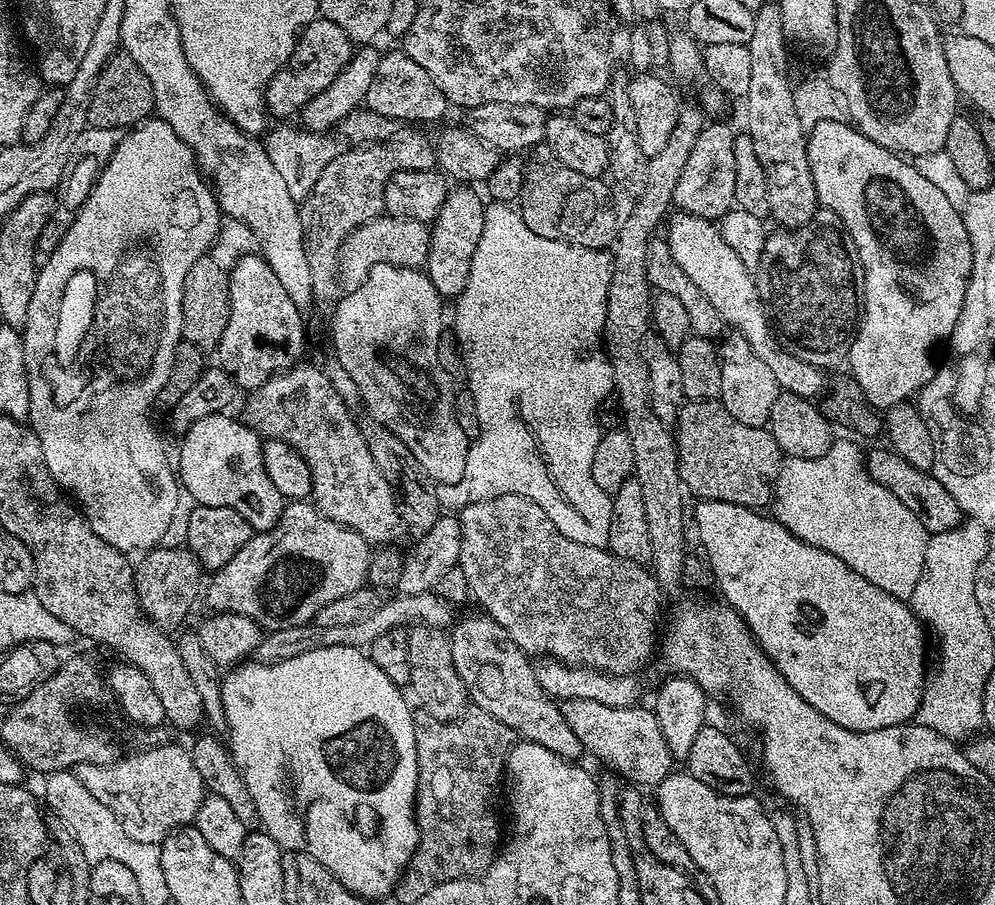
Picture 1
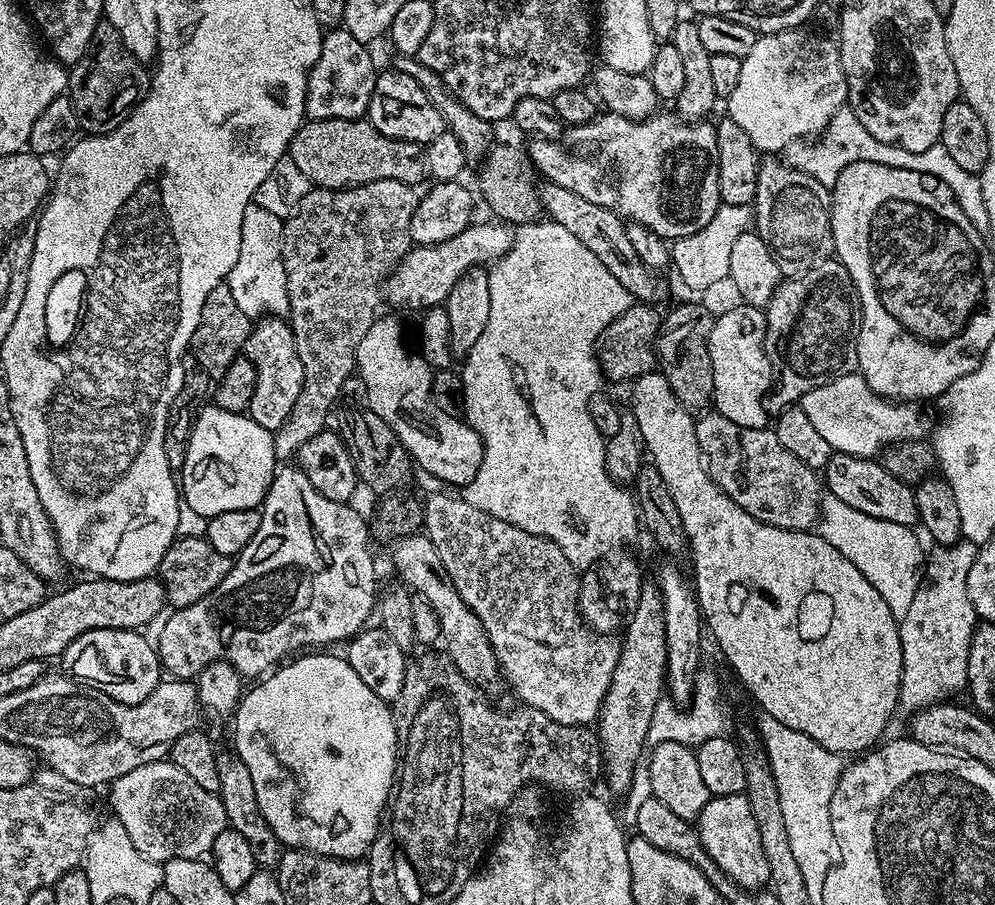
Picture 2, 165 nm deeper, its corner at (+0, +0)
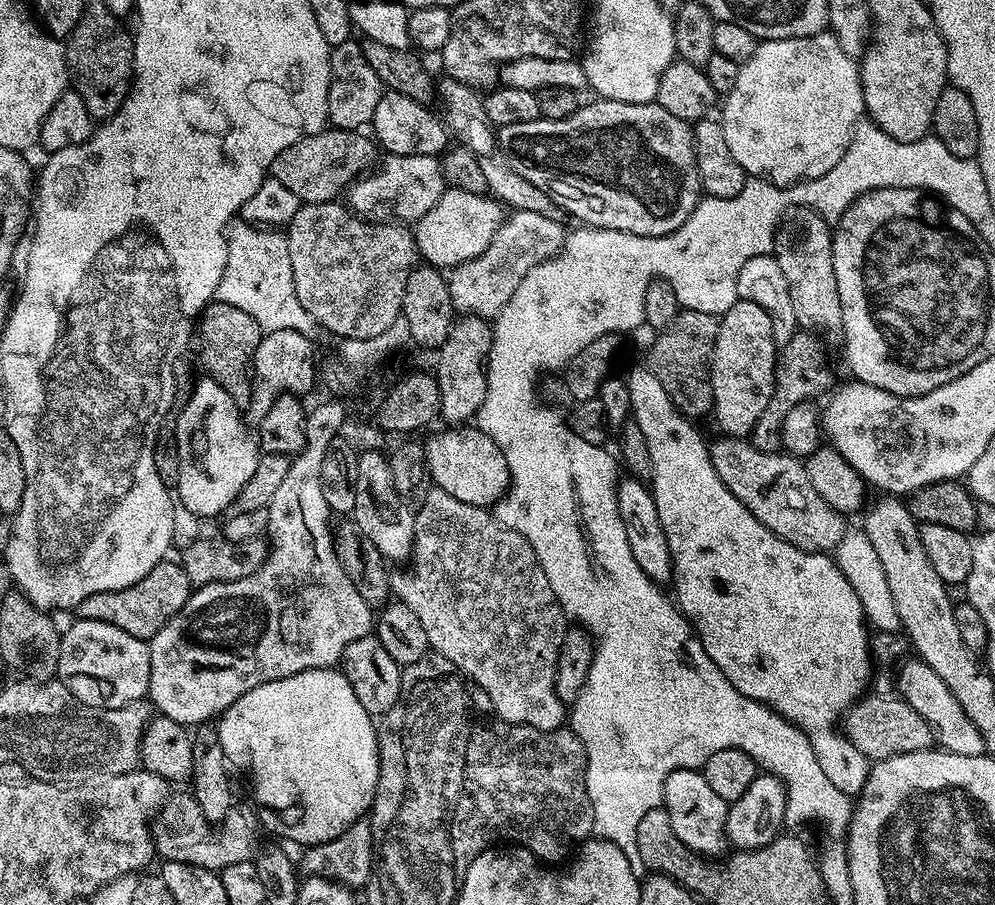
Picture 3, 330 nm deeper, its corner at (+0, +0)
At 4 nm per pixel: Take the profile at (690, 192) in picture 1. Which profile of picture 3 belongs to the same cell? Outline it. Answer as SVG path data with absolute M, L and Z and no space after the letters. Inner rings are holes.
M598 98L592 105L577 107L570 118L531 120L498 129L496 140L506 162L526 182L548 193L565 213L589 228L618 230L635 236L668 236L690 218L702 199L700 175L696 165L693 125L674 118L655 102L631 104Z

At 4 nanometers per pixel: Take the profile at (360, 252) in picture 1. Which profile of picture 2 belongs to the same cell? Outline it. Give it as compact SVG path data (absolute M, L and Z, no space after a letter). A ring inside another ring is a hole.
M503 222L492 224L469 224L462 234L454 234L441 244L421 244L408 249L399 264L392 269L386 281L386 300L400 308L423 310L443 305L454 282L462 278L471 268L491 266L508 252L514 235L513 229Z

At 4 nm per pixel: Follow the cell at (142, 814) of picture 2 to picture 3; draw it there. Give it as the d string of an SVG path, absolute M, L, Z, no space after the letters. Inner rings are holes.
M173 791L164 802L162 815L153 821L153 849L159 857L163 857L163 861L186 862L215 872L227 865L233 865L234 862L252 860L256 852L252 844L254 838L248 834L248 826L238 812L236 810L227 815L222 826L224 832L215 835L212 830L213 823L202 814L191 791Z

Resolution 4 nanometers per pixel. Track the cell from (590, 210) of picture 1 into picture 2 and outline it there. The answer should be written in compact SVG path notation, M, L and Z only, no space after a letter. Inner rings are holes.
M500 142L493 143L492 147L489 149L487 156L485 156L482 164L479 165L478 171L480 171L480 192L478 188L478 196L484 199L484 204L489 208L490 211L493 212L495 219L497 221L503 222L509 226L519 226L522 224L531 224L533 221L537 219L536 215L541 215L542 209L540 206L540 194L538 191L538 172L535 168L532 167L532 160L528 156L527 151L523 147L520 148L516 144L500 144Z

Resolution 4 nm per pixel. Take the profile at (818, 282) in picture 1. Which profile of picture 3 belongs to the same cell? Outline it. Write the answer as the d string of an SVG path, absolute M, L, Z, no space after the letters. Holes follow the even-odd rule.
M798 330L779 349L776 358L776 392L771 395L761 417L750 434L752 445L763 452L777 452L782 447L782 421L794 406L811 401L819 392L827 393L833 387L832 368L826 357L820 353L820 344L815 335L807 330Z

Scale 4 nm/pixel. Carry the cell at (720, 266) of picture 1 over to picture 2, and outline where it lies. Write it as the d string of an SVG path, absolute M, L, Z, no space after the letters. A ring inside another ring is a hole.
M859 371L848 372L845 376L836 376L833 380L828 380L824 384L816 385L814 390L810 390L805 396L798 402L798 406L806 414L806 418L810 418L810 423L818 429L818 434L822 434L822 438L826 438L826 442L830 442L833 452L845 452L851 456L863 456L865 458L876 458L881 455L883 449L893 444L907 444L910 440L924 440L929 435L930 424L928 428L928 420L919 412L917 405L912 402L893 402L886 396L880 396L873 390L872 387L864 381L864 377L860 375Z

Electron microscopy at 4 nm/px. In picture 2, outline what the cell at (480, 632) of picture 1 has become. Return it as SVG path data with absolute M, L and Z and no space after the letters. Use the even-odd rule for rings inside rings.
M416 533L397 540L390 552L392 552L393 564L404 580L402 582L411 591L426 598L438 615L439 641L444 654L473 684L485 686L484 684L492 683L500 674L496 655L493 654L493 647L490 646L481 620L474 614L472 608L466 606L462 601L452 580L445 574L445 566L442 565L442 558L438 555L437 547L430 542L427 535Z

